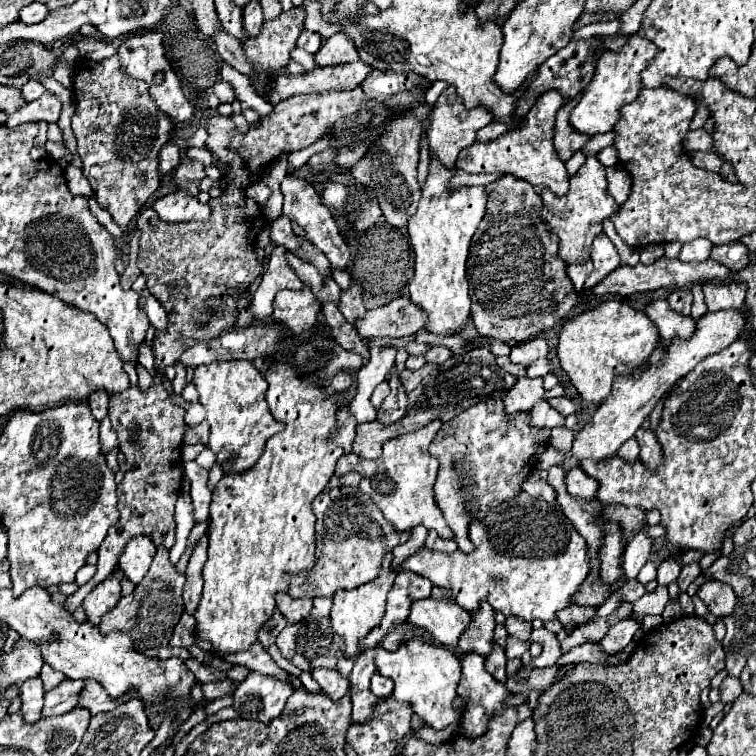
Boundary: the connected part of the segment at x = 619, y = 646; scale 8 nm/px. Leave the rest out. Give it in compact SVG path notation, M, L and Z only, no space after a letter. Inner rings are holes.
M618 621L602 637L602 641L600 641L602 649L609 654L623 650L632 641L632 635L636 629L638 629L638 623L634 623L634 621Z

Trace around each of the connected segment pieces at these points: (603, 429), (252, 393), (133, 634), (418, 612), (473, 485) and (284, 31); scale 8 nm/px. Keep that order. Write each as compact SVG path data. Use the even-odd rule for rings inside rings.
M716 311L716 313L706 313L700 321L698 321L698 331L694 333L694 337L682 341L682 339L674 339L674 341L662 341L662 345L658 347L658 353L654 353L650 357L650 369L648 371L636 371L634 375L628 377L616 377L610 395L606 397L606 401L598 407L598 411L592 415L590 423L586 423L578 435L574 437L570 455L582 463L586 459L590 461L608 461L612 459L618 449L622 447L624 441L632 439L634 433L638 431L638 427L642 425L642 421L650 415L650 411L654 409L656 401L678 381L682 379L688 371L692 371L696 367L696 363L700 363L704 357L718 353L722 349L726 349L732 341L738 339L738 335L744 329L744 315L740 311ZM662 351L666 351L666 361L660 363L660 355Z
M212 361L194 369L192 383L198 389L200 403L206 409L206 421L210 423L208 447L216 453L216 463L224 473L244 473L252 469L266 441L280 433L280 423L270 415L266 403L268 383L250 361Z
M162 547L156 551L154 561L150 565L150 571L142 579L140 585L136 585L134 593L128 597L122 597L120 603L110 611L100 625L102 633L110 631L122 631L128 633L128 637L134 643L134 649L146 657L158 657L158 649L162 645L168 645L174 625L178 623L184 603L182 603L182 587L184 587L184 575L176 573L174 565L168 561L168 551Z
M420 599L412 603L408 623L424 629L438 645L456 649L460 635L470 625L470 613L450 599Z
M502 399L482 401L462 411L458 417L452 417L448 423L442 423L440 431L430 443L430 455L440 463L438 477L434 485L434 499L454 531L454 541L464 553L474 549L470 543L468 529L470 521L486 517L494 505L502 501L512 501L522 493L524 479L536 469L540 453L548 447L550 431L538 429L528 423L530 413L504 413Z
M292 7L290 11L282 11L276 19L266 21L260 35L246 41L246 59L262 77L284 71L292 59L290 51L296 47L296 39L304 29L304 19L304 7Z

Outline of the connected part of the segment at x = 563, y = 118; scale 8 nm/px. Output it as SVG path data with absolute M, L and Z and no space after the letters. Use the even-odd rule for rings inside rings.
M580 95L572 97L562 109L558 109L556 113L556 127L554 127L554 147L556 147L556 153L560 155L562 161L568 161L578 149L582 149L592 137L586 137L584 133L578 133L572 129L570 121L568 121L568 115L572 111L572 105L576 105Z

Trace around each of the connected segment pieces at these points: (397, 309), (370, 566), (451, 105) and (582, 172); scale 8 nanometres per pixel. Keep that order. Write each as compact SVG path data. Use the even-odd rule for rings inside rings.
M398 297L384 307L370 309L366 313L366 317L356 323L356 329L358 329L360 337L364 337L364 339L366 337L410 337L418 329L424 327L424 321L426 321L426 315L408 297Z
M340 485L328 493L320 493L314 499L316 515L316 555L314 565L294 577L290 577L288 593L296 597L334 597L338 589L354 589L378 575L382 557L390 553L400 539L408 539L408 533L396 533L384 519L382 511L362 495L356 487Z
M448 85L442 95L436 99L436 103L432 105L432 113L430 113L430 125L426 129L426 141L428 141L428 151L430 151L430 159L440 161L442 165L446 165L446 169L454 169L456 157L460 153L460 149L470 147L474 143L474 133L482 127L486 127L492 121L492 113L486 111L484 107L474 107L474 109L464 109L462 99L456 95L456 89L452 85Z
M588 157L588 161L578 169L576 175L570 177L570 189L566 197L559 197L545 188L541 192L544 207L540 213L548 227L560 237L560 253L558 257L564 263L578 263L590 259L590 245L598 233L602 233L602 221L618 211L618 203L608 193L606 181L606 167L596 159ZM546 207L546 209L545 209ZM565 207L570 215L564 215Z

